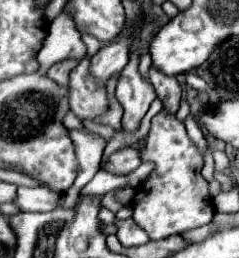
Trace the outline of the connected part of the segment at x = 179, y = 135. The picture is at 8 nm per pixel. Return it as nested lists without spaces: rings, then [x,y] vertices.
[[[160,112],[152,118],[152,128],[146,138],[142,160],[156,164],[150,178],[138,186],[132,208],[134,222],[150,236],[160,240],[172,234],[184,234],[202,224],[208,224],[214,216],[214,204],[208,194],[208,182],[202,178],[202,156],[190,142],[184,124],[176,116]]]

